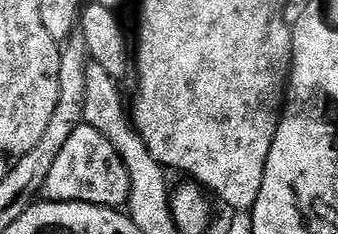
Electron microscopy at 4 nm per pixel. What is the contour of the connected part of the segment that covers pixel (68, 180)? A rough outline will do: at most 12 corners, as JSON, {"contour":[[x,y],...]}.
{"contour":[[72,130],[42,187],[56,204],[121,209],[128,170],[108,138]]}

